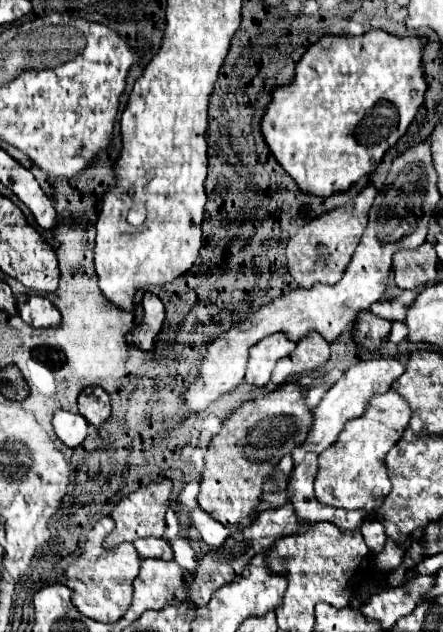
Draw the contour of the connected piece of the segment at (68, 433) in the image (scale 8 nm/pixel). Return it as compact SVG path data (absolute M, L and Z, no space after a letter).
M58 409L52 417L52 427L58 439L68 447L78 447L88 433L88 423L82 415Z

